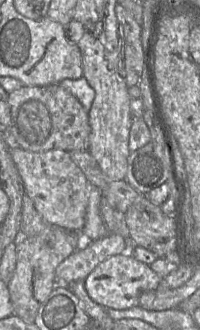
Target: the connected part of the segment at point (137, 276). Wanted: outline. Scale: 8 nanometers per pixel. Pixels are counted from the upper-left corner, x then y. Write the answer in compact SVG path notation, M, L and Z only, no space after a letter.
M130 253L113 255L101 262L83 281L85 290L93 302L105 309L123 310L139 305L139 297L145 291L157 289L161 278L151 267L135 259Z

